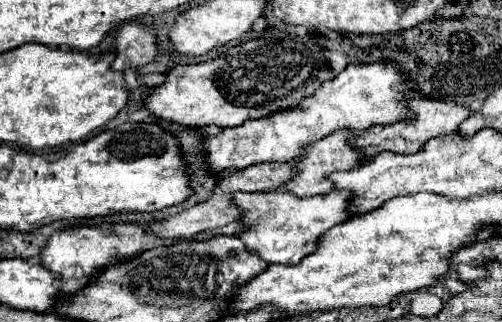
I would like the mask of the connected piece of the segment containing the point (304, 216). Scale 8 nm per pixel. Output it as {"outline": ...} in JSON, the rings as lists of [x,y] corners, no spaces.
{"outline":[[[331,191],[309,199],[293,199],[293,195],[285,193],[235,193],[233,197],[233,205],[241,209],[239,221],[243,223],[243,231],[239,239],[245,243],[247,251],[255,253],[265,263],[279,265],[297,265],[309,255],[319,235],[347,219],[347,203],[349,195],[345,195],[345,191]]]}

